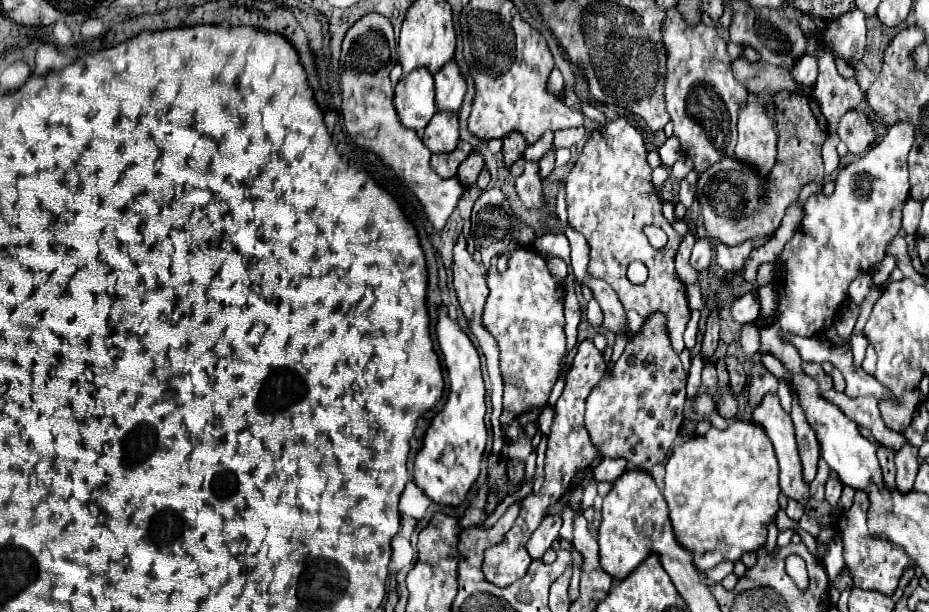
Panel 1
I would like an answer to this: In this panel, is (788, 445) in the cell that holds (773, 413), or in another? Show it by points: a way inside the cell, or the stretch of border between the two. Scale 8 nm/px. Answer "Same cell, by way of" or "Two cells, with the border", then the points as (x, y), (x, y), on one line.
Same cell, by way of (782, 429)

